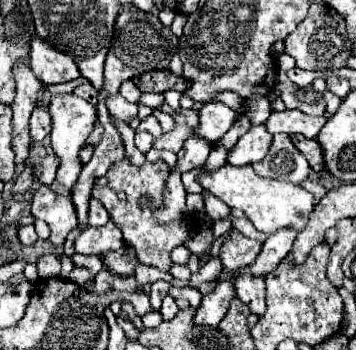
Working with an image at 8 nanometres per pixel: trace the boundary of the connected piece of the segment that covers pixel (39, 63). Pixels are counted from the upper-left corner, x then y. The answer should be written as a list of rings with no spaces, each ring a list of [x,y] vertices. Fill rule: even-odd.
[[[36,35],[32,39],[30,67],[44,85],[58,85],[80,77],[74,59],[56,49],[50,49],[50,45],[42,43],[42,39],[38,39]]]

